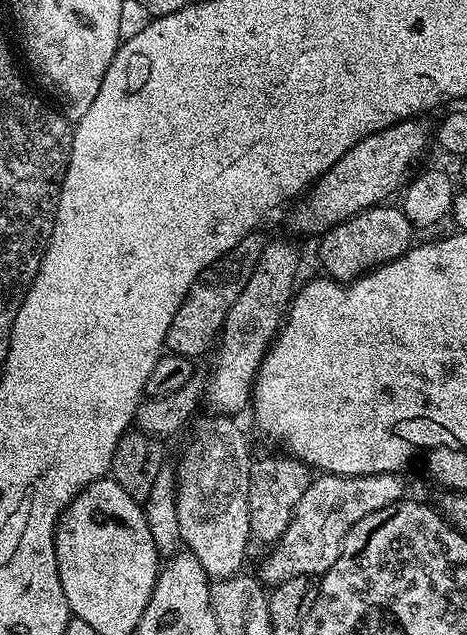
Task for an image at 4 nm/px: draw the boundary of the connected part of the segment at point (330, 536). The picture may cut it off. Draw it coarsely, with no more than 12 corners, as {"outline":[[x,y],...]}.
{"outline":[[394,473],[313,476],[259,580],[322,575],[350,527],[405,500]]}

